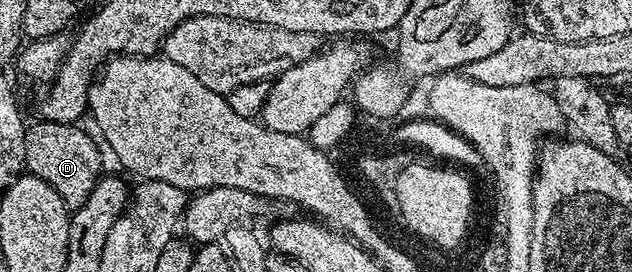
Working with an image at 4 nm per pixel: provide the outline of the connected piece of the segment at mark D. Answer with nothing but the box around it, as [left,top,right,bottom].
[25,119,103,210]

